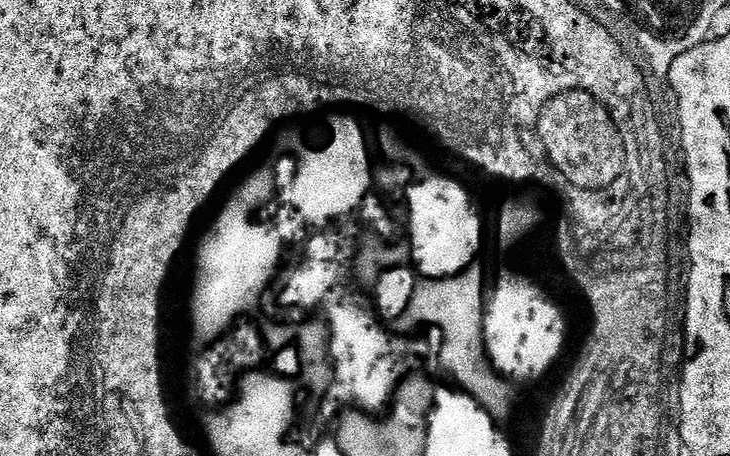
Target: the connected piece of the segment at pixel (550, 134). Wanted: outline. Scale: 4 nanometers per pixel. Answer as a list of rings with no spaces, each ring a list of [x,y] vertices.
[[[582,90],[557,91],[555,97],[545,103],[536,127],[551,167],[556,167],[561,172],[559,175],[571,186],[582,186],[582,190],[610,190],[620,174],[620,140],[624,140],[612,108],[600,96]]]

